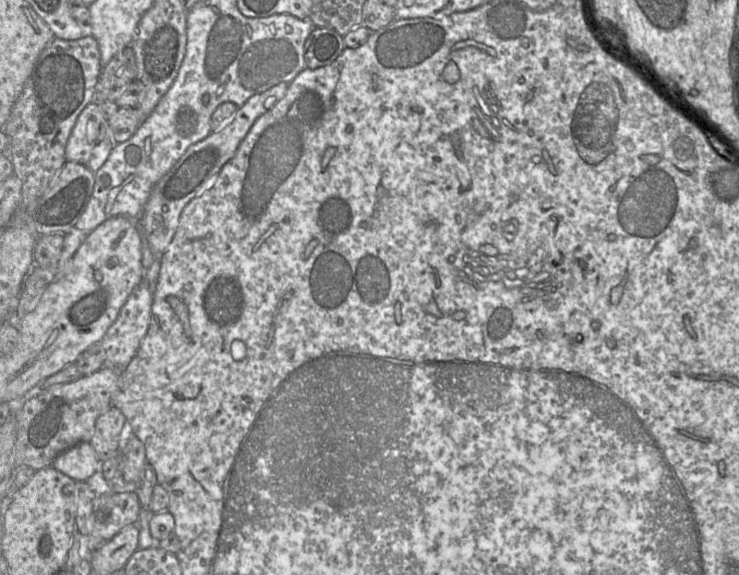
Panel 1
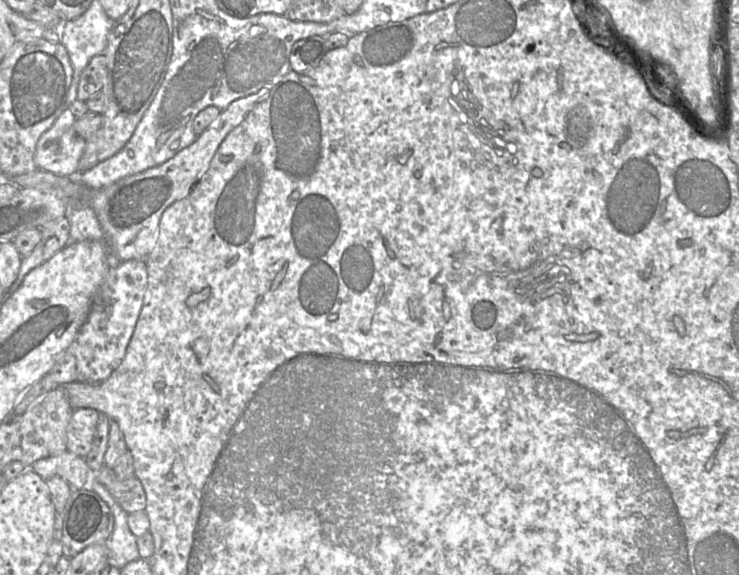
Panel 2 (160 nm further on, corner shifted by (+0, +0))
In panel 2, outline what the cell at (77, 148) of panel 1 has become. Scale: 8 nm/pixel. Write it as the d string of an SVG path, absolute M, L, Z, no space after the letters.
M64 111L39 138L34 162L39 170L59 176L78 172L78 163L85 148L85 140L74 128L76 117Z

